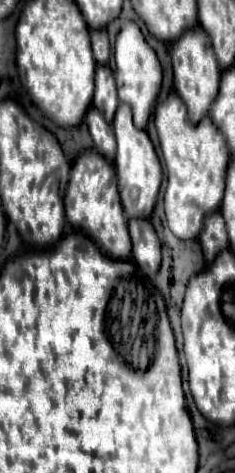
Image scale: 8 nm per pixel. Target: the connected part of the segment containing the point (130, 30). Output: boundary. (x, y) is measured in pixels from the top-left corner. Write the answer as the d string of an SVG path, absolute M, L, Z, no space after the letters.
M128 21L122 25L116 45L114 45L114 57L116 57L116 85L118 85L118 99L132 105L134 123L136 127L144 129L148 123L150 113L154 111L156 97L162 85L162 67L154 53L154 49L146 43L140 27L134 21Z

